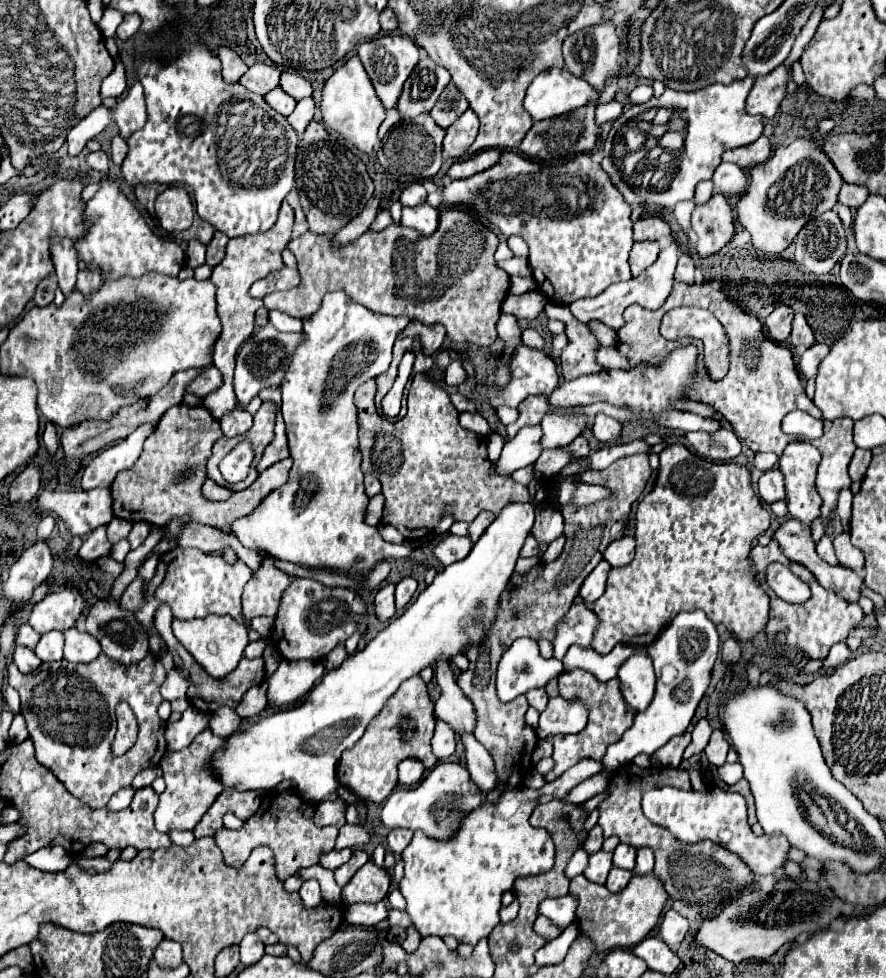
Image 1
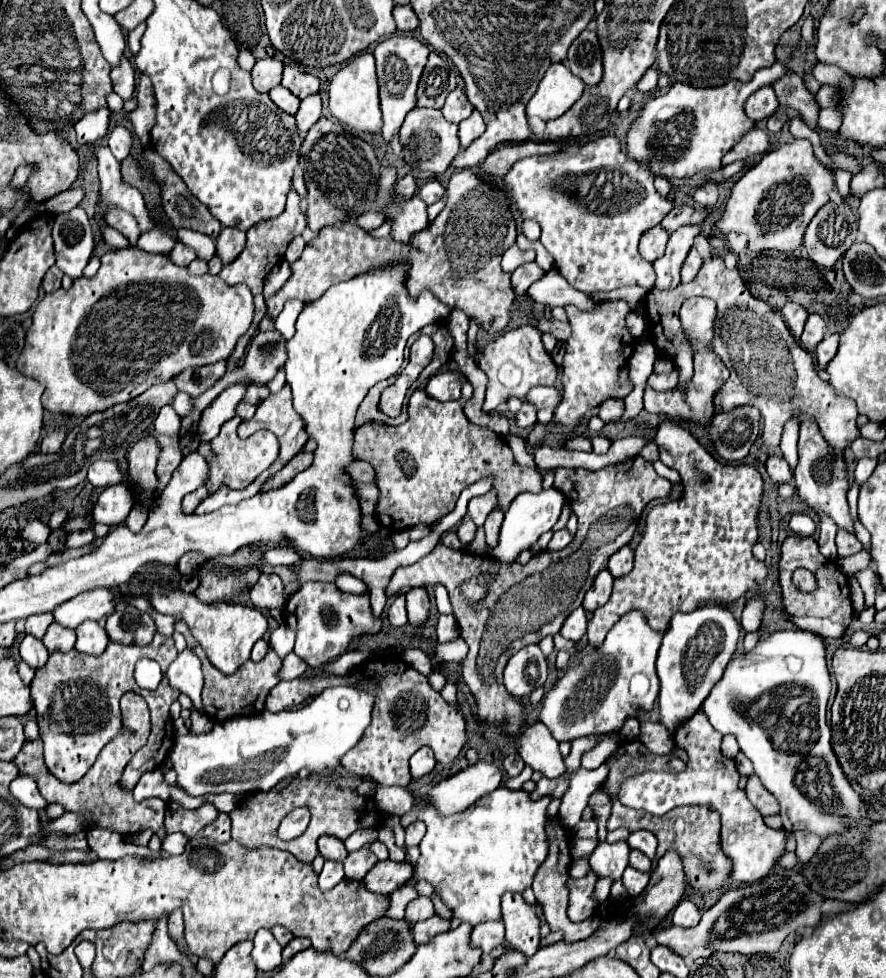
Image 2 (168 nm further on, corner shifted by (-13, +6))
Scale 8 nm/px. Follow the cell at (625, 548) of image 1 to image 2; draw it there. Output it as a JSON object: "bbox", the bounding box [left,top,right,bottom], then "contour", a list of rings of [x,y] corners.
{"bbox":[608,545,634,577],"contour":[[[630,545],[622,547],[620,551],[616,551],[608,561],[608,569],[610,569],[610,573],[614,577],[622,577],[622,575],[630,573],[632,565],[634,565],[634,549]]]}

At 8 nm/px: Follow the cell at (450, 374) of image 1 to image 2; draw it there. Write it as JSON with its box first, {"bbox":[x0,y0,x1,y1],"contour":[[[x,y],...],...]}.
{"bbox":[426,371,468,401],"contour":[[[438,371],[426,385],[426,393],[438,401],[460,399],[462,385],[468,383],[462,371]]]}

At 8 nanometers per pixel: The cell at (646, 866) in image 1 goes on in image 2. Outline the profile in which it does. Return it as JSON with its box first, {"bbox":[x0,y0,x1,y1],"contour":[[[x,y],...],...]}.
{"bbox":[628,831,658,859],"contour":[[[634,831],[628,837],[628,845],[634,849],[640,849],[644,855],[648,855],[650,859],[656,857],[656,847],[658,847],[658,839],[654,837],[654,833],[650,831]]]}

